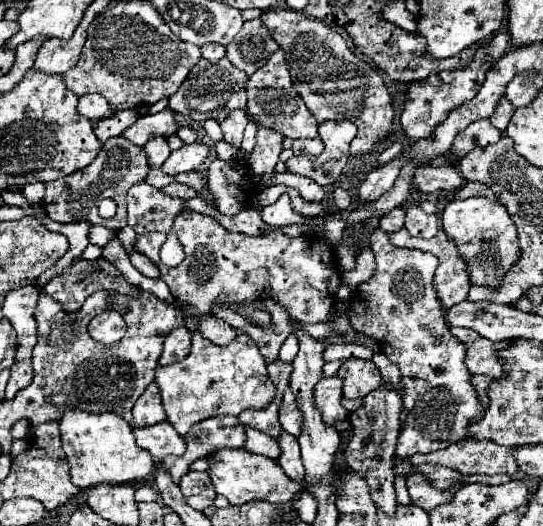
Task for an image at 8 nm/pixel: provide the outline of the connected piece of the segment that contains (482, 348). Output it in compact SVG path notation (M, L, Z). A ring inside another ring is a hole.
M453 328L451 334L457 336L467 346L467 358L465 366L471 374L487 374L491 378L503 378L503 362L499 358L499 352L509 348L511 340L491 342L483 338L479 332L469 328Z

